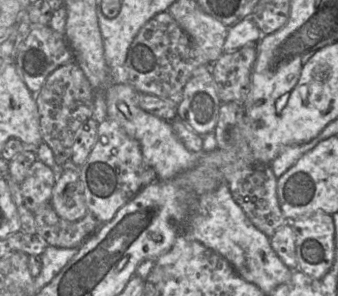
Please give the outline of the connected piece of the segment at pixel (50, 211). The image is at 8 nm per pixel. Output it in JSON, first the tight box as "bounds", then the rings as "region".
{"bounds":[33,203,101,248],"region":[[[51,203],[41,205],[33,213],[36,234],[48,245],[60,248],[79,248],[101,225],[91,213],[77,221],[63,219],[56,213]]]}

